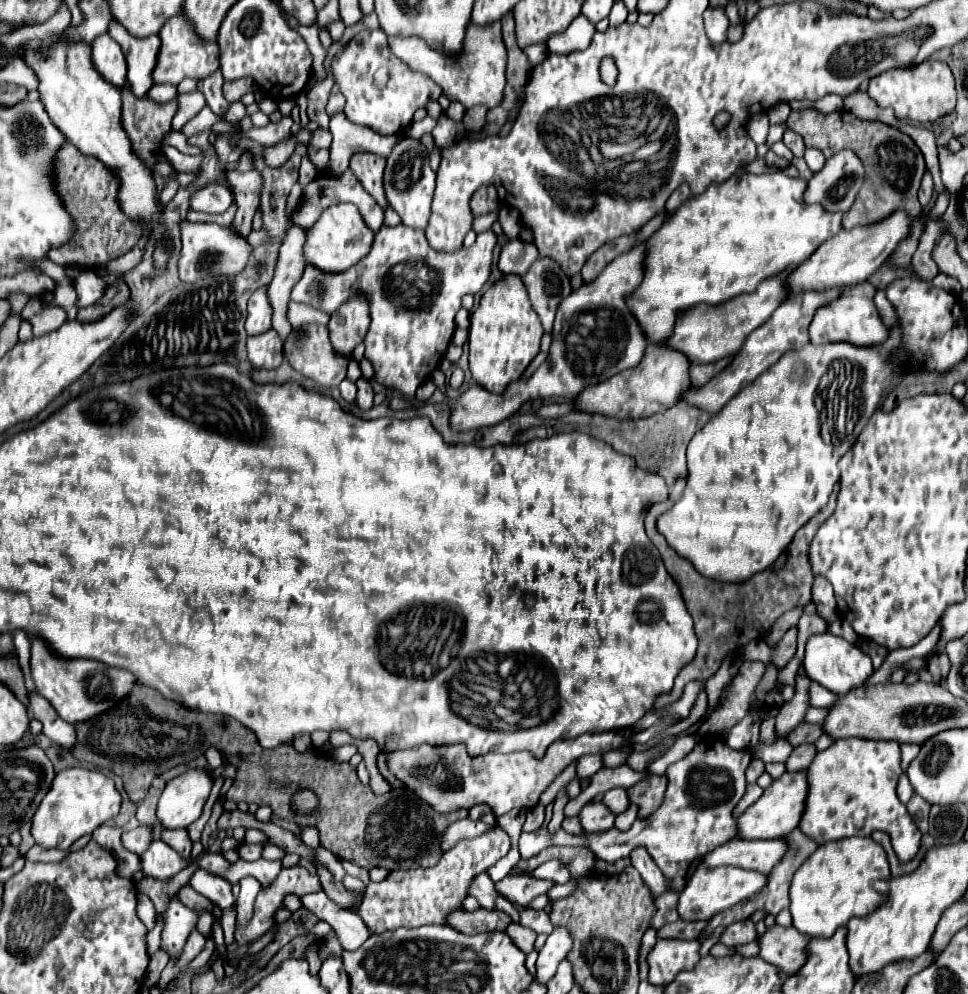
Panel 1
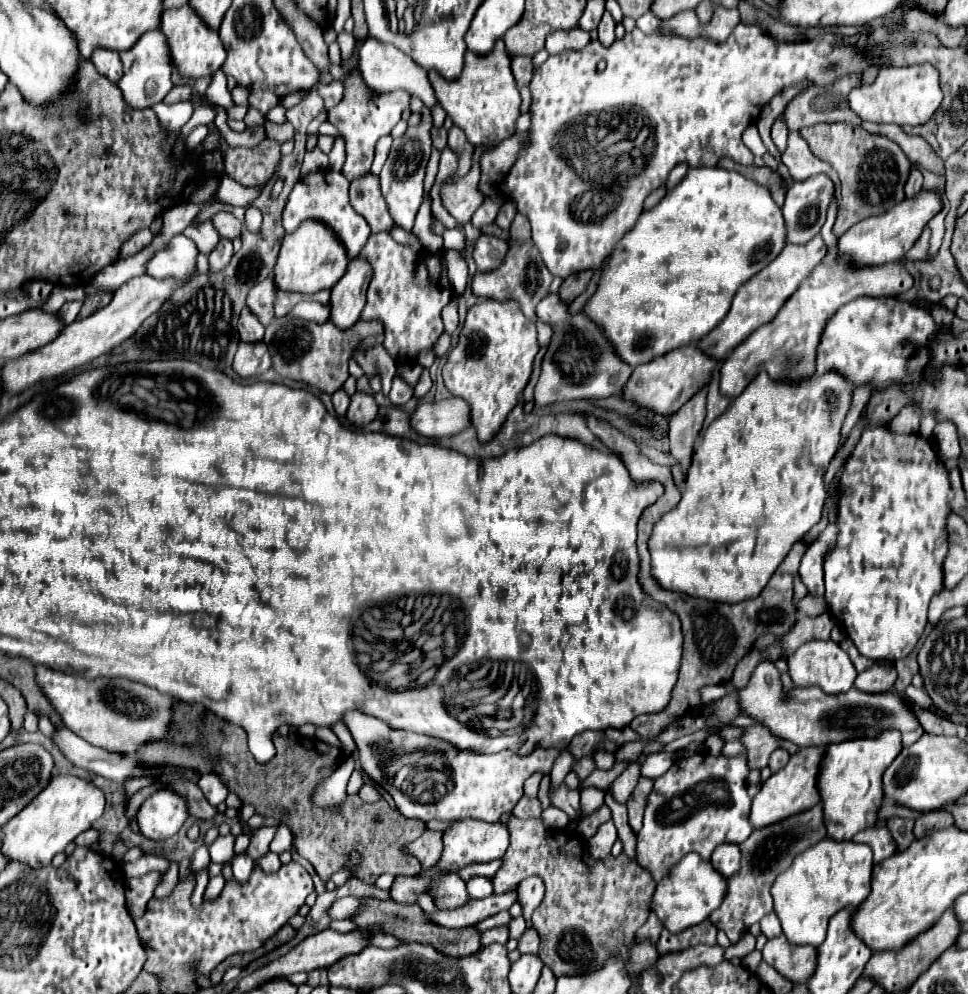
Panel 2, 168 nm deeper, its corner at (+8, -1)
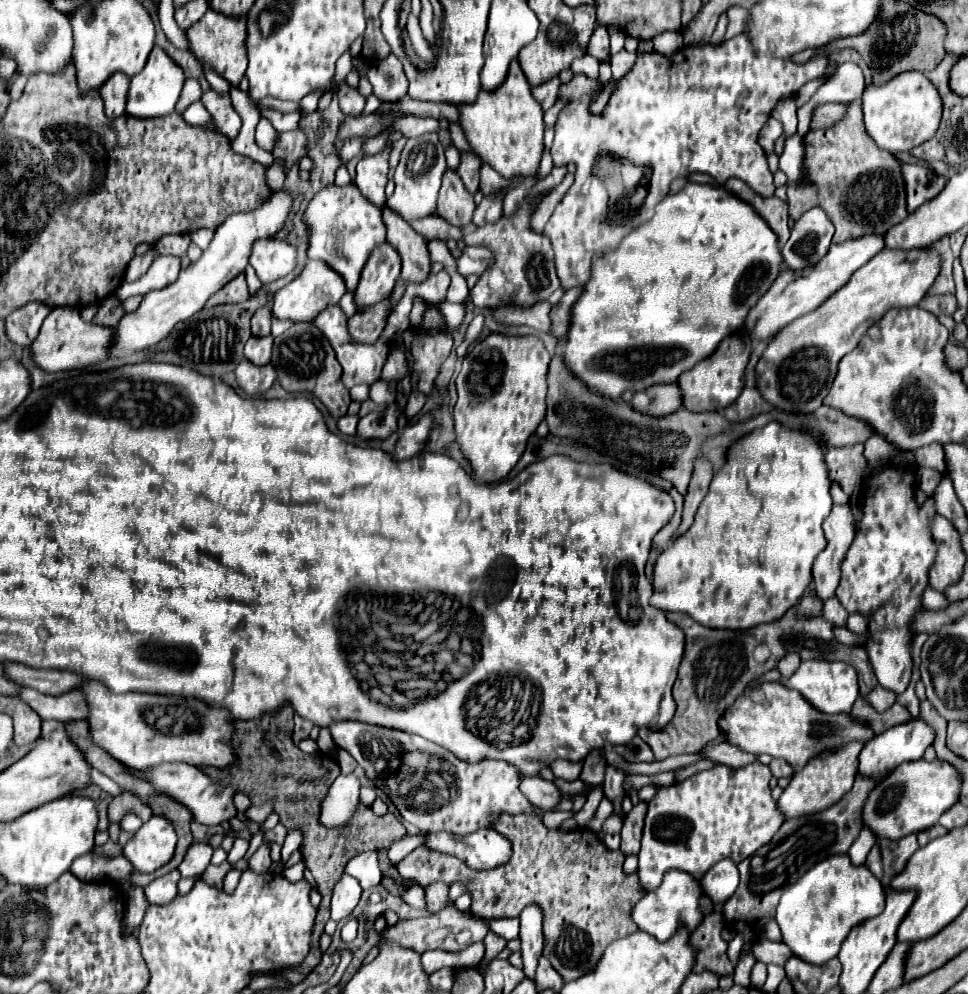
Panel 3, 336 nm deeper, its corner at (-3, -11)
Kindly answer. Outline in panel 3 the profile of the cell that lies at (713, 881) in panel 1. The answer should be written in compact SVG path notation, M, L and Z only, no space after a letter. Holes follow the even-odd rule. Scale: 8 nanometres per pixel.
M668 870L664 874L664 880L660 884L660 888L648 892L636 906L632 912L632 920L638 924L638 928L642 932L648 932L652 936L656 936L658 940L668 940L680 926L684 926L686 930L694 932L702 920L704 920L704 912L702 912L702 898L706 898L706 892L702 890L702 884L698 878L690 876L688 872L678 872L678 870Z

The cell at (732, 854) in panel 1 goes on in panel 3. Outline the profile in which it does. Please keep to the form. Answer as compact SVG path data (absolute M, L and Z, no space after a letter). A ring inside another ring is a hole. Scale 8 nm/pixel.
M724 858L714 868L710 868L700 882L710 900L714 904L722 904L738 888L738 866L730 858Z

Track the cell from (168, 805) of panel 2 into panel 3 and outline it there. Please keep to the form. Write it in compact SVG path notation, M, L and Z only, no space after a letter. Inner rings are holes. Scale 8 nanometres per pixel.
M152 816L136 834L134 838L124 846L124 856L134 864L136 872L154 872L156 868L164 866L176 848L178 836L174 830L174 824L166 816Z

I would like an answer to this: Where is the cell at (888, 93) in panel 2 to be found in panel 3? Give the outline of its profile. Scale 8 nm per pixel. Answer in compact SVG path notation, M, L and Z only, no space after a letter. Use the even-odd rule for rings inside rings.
M902 72L882 86L868 86L862 96L864 124L868 136L884 150L898 154L934 138L942 118L942 98L922 72Z

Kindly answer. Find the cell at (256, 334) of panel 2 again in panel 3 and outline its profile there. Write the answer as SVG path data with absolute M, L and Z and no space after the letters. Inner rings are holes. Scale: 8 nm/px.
M250 336L244 348L244 356L254 364L268 364L272 356L272 336Z

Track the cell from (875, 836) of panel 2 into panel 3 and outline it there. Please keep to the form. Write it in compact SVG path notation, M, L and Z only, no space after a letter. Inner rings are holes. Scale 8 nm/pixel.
M874 846L874 848L870 850L870 854L868 854L868 858L866 858L866 864L868 864L868 868L874 872L874 876L876 876L878 880L882 880L884 870L882 870L882 854L880 854L880 846Z

